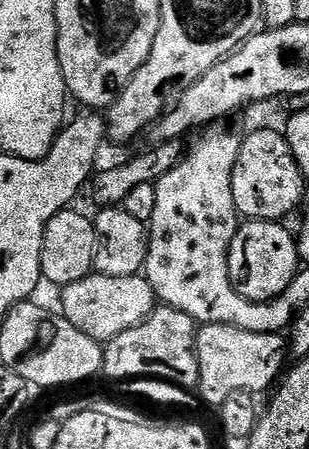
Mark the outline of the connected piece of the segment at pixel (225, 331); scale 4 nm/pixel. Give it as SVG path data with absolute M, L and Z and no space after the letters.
M208 323L198 328L195 356L199 362L197 394L209 406L219 409L227 398L238 391L270 392L288 366L289 343L280 332L248 333L246 329L237 329L233 325Z

